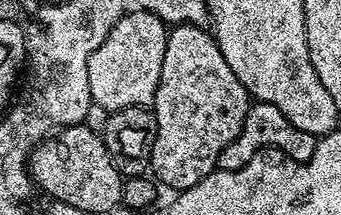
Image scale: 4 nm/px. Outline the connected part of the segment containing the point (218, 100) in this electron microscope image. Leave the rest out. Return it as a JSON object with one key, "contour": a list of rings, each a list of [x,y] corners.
{"contour":[[[176,25],[167,34],[165,63],[161,63],[161,79],[157,83],[153,106],[157,131],[153,139],[149,169],[154,180],[160,186],[168,185],[171,191],[193,187],[215,172],[221,151],[225,151],[225,147],[229,147],[233,139],[237,139],[249,108],[247,88],[243,86],[241,79],[237,79],[237,75],[233,75],[229,63],[225,63],[225,55],[221,55],[214,36],[205,30],[198,25]]]}

